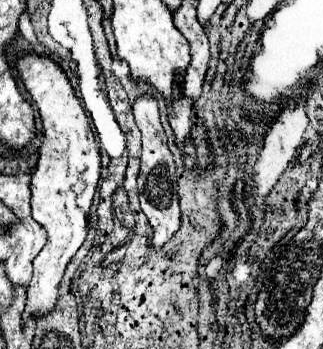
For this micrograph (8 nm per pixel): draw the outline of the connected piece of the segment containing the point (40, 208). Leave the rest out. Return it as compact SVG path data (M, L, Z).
M34 52L18 54L16 70L42 120L42 144L38 148L40 156L30 182L30 206L32 218L46 228L48 242L34 258L34 274L28 284L26 300L26 314L38 318L54 310L64 270L86 238L90 206L102 164L88 116L80 106L64 70L52 58Z

